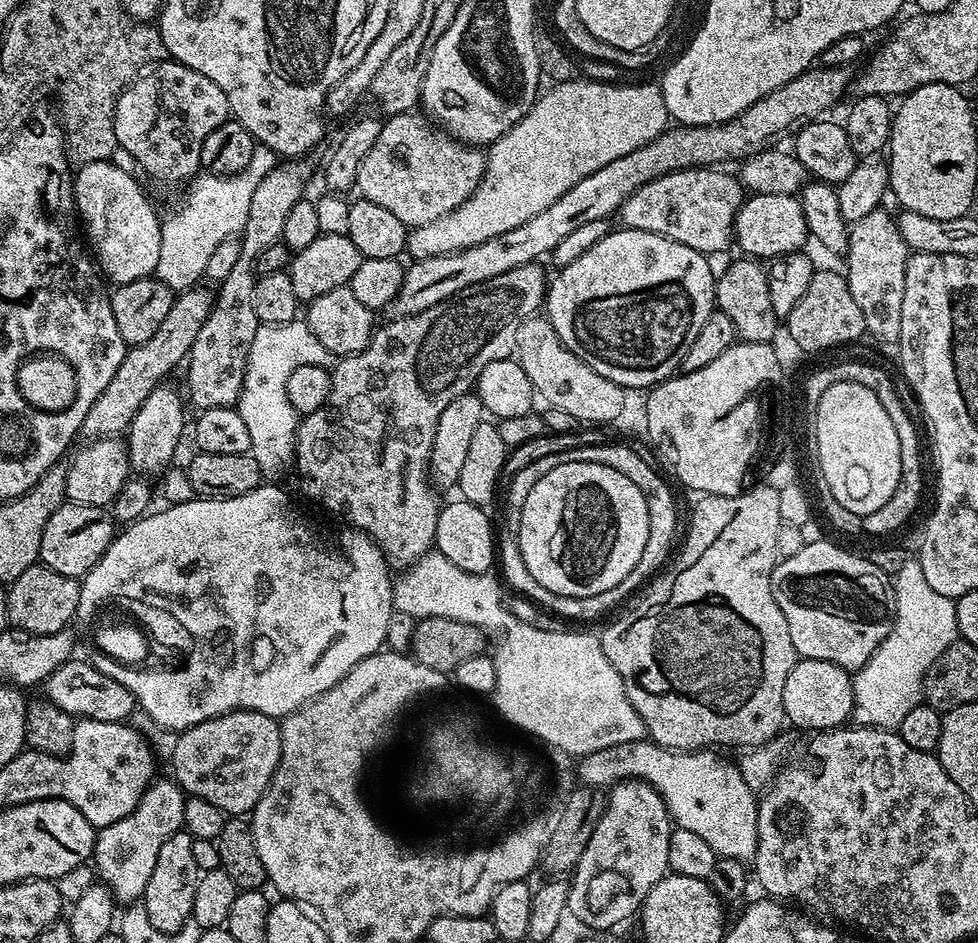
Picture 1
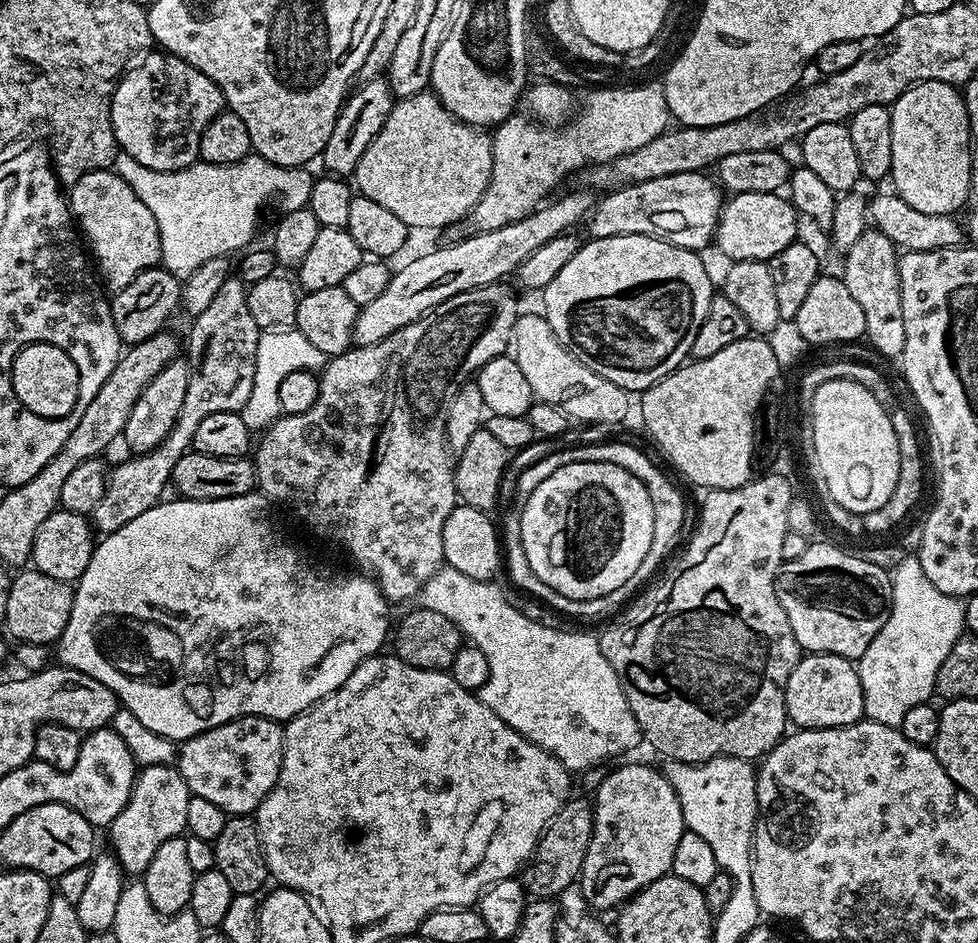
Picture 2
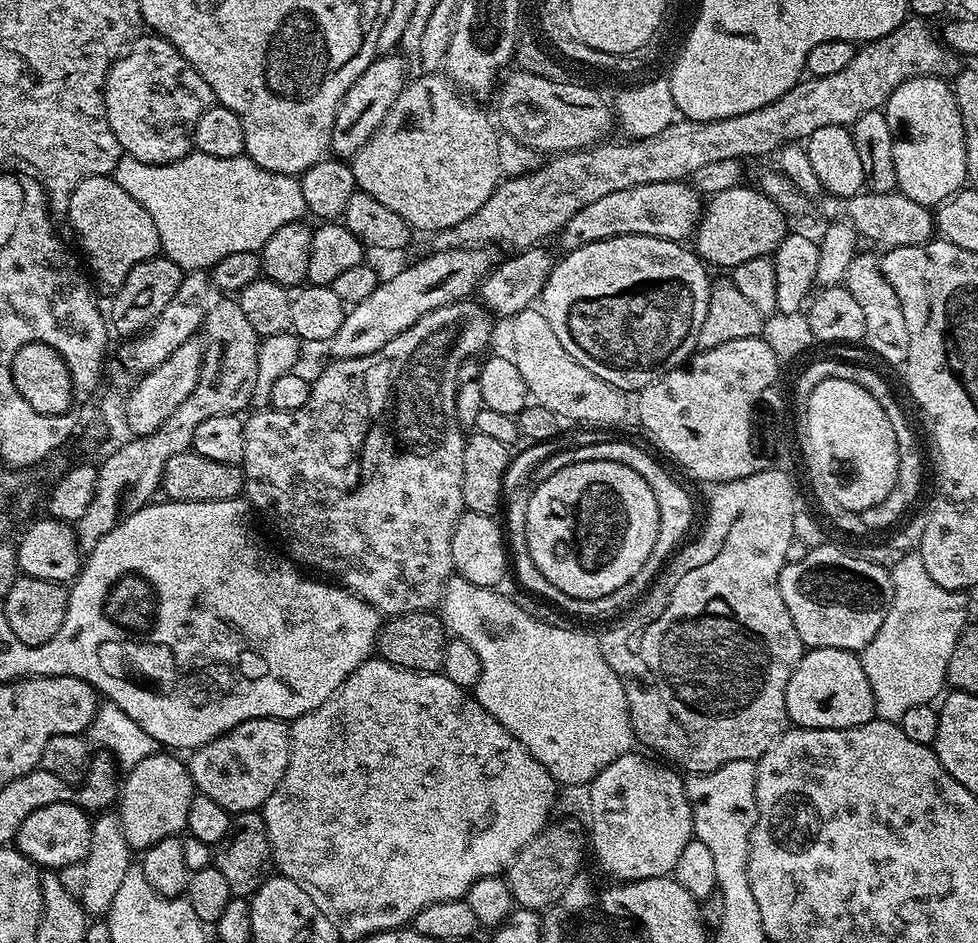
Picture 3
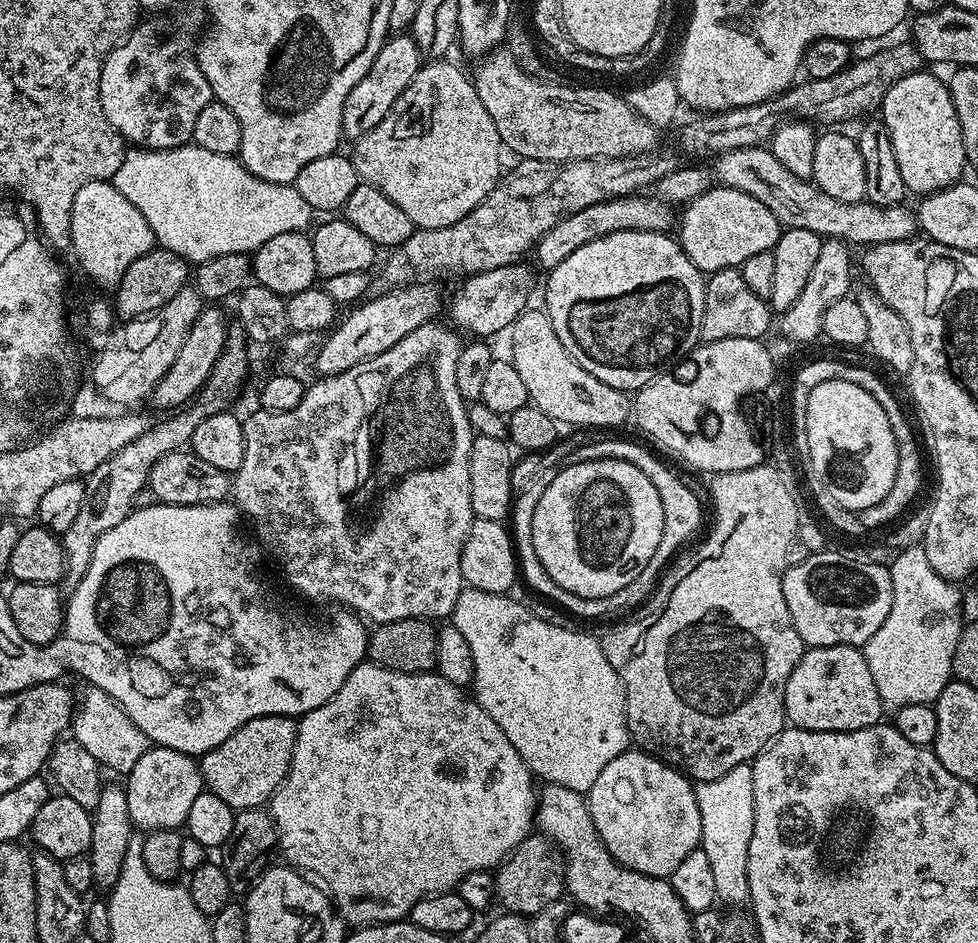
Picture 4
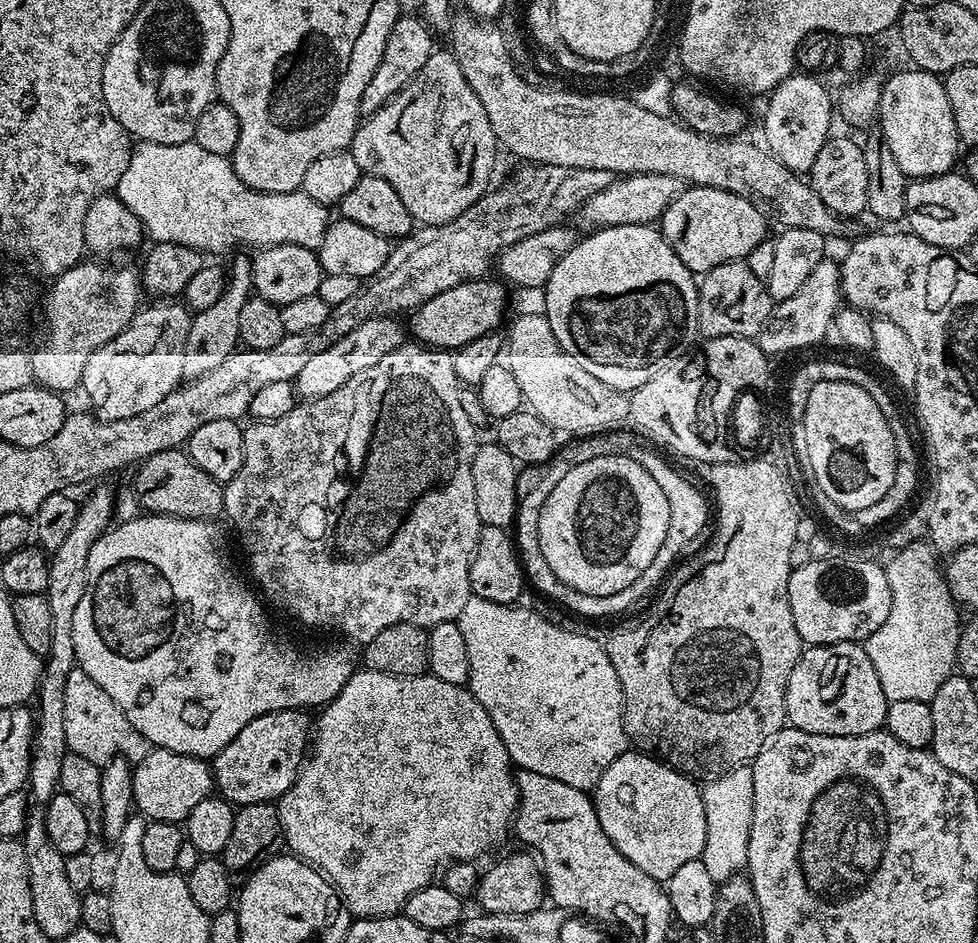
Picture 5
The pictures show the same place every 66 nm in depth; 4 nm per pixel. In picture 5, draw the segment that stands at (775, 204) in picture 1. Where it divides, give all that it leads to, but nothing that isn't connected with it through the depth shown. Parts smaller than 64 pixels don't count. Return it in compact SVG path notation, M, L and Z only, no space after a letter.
M685 187L684 193L663 212L658 221L660 233L664 241L671 246L674 254L682 258L682 262L693 274L703 274L714 266L722 266L731 260L744 260L769 235L768 224L760 207L751 204L746 198L738 198L738 194L730 194L726 190L713 188Z

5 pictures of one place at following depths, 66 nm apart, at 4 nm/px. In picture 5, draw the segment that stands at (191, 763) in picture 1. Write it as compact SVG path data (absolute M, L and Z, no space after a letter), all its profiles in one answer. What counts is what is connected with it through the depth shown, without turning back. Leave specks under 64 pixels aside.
M299 708L278 710L246 722L238 734L217 756L211 757L210 767L214 788L229 804L276 802L290 790L300 773L300 766L310 748L310 716Z

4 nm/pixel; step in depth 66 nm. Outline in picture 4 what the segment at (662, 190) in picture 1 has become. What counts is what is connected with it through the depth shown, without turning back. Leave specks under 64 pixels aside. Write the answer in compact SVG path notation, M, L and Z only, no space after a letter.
M652 194L613 196L611 200L603 200L594 206L586 206L586 210L578 210L574 214L562 218L562 222L550 226L550 230L546 230L546 234L542 234L540 241L535 244L534 255L536 254L536 260L544 267L544 270L551 270L562 262L566 262L566 258L570 258L570 254L574 254L574 250L578 250L598 238L606 238L615 232L667 233L668 227L671 224L673 227L674 224L674 212L673 216L672 212L673 209L669 205L662 200L657 200Z

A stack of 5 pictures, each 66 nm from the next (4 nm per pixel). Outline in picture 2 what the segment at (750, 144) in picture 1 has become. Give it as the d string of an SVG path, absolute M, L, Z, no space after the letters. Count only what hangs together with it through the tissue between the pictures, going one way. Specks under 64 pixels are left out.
M583 191L568 192L558 200L548 202L553 204L545 203L528 216L498 230L473 231L463 240L448 242L445 248L436 248L433 252L424 252L409 264L402 265L397 272L395 269L388 277L386 290L382 290L374 302L363 305L357 311L353 341L360 346L382 342L382 338L394 334L394 330L402 330L410 322L425 316L434 306L454 298L454 294L487 284L499 284L508 278L504 276L511 277L516 268L526 262L534 250L538 250L538 246L546 246L550 238L565 235L575 224L583 225L587 221L594 207L594 196L591 191Z

